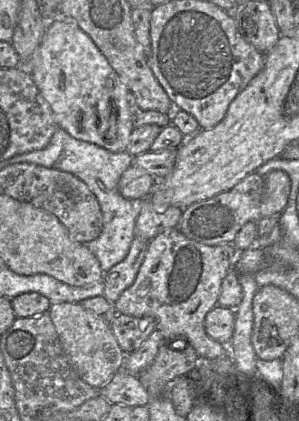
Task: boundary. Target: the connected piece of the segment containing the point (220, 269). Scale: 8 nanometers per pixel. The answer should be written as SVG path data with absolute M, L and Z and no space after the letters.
M178 228L167 230L147 246L144 261L134 283L115 302L117 314L133 317L152 316L165 342L174 342L183 350L190 344L200 358L216 359L227 353L227 346L209 337L205 331L207 313L218 305L221 285L238 256L233 243L209 246L187 238Z

